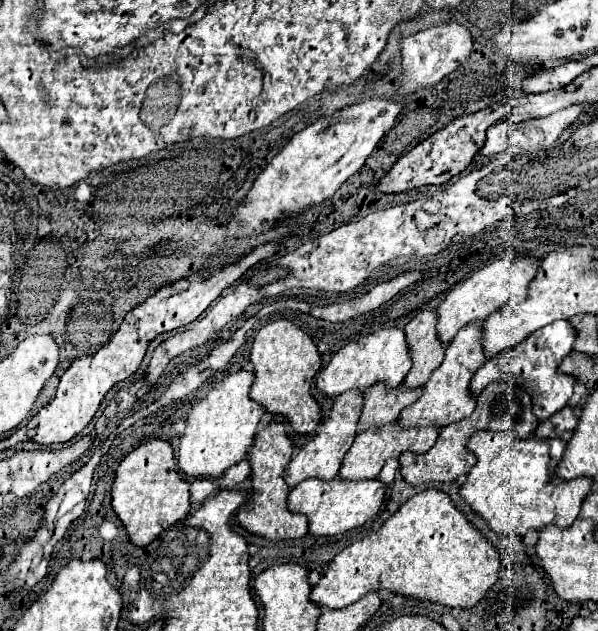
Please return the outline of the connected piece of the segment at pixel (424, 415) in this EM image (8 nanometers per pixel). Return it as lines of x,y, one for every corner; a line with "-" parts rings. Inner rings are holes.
471,322
463,326
457,332
457,336
449,342
443,364
431,374
429,382
423,386
421,398
401,412
399,422
407,428
429,426
433,422
437,422
439,426
447,426
451,422
467,418
475,410
475,402
477,402
477,398
469,390
469,384
471,384
475,370
481,368
485,362
487,362
487,356
483,352
483,326
481,322

